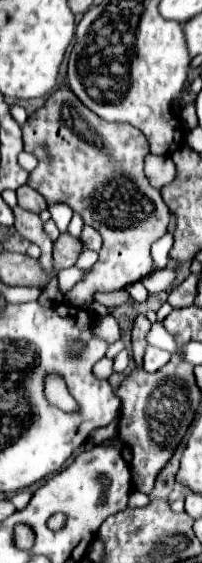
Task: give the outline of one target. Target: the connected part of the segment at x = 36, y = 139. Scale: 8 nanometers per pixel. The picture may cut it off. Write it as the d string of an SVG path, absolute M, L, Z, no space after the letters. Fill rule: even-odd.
M67 87L55 91L45 107L41 107L29 121L23 125L23 143L25 151L33 153L39 159L39 165L29 173L27 185L39 191L47 203L63 201L73 211L77 211L85 225L95 227L103 237L103 247L99 251L99 261L93 265L91 273L85 275L67 295L65 303L75 305L77 309L87 309L93 303L97 291L115 291L123 289L129 283L135 283L151 273L151 255L149 249L153 241L167 233L171 211L161 199L159 189L155 189L143 173L143 159L149 153L147 139L143 133L129 123L107 123L95 113L91 113Z

